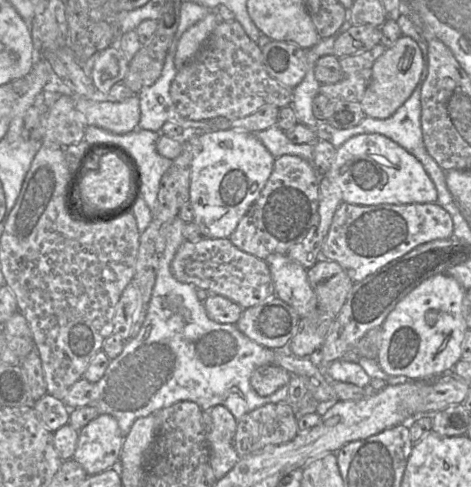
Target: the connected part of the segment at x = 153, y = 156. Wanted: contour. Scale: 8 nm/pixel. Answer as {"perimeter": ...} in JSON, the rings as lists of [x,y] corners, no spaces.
{"perimeter":[[[86,126],[84,140],[88,143],[109,141],[120,144],[130,155],[134,162],[137,177],[137,197],[142,197],[148,208],[154,214],[158,207],[158,190],[162,175],[170,167],[173,160],[161,156],[156,150],[156,143],[160,132],[145,129],[136,129],[126,134],[114,134],[96,126]]]}

